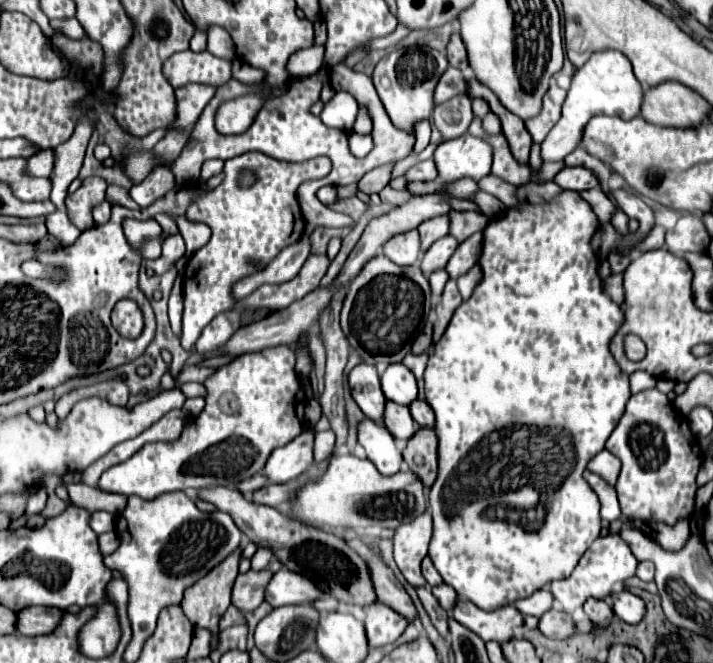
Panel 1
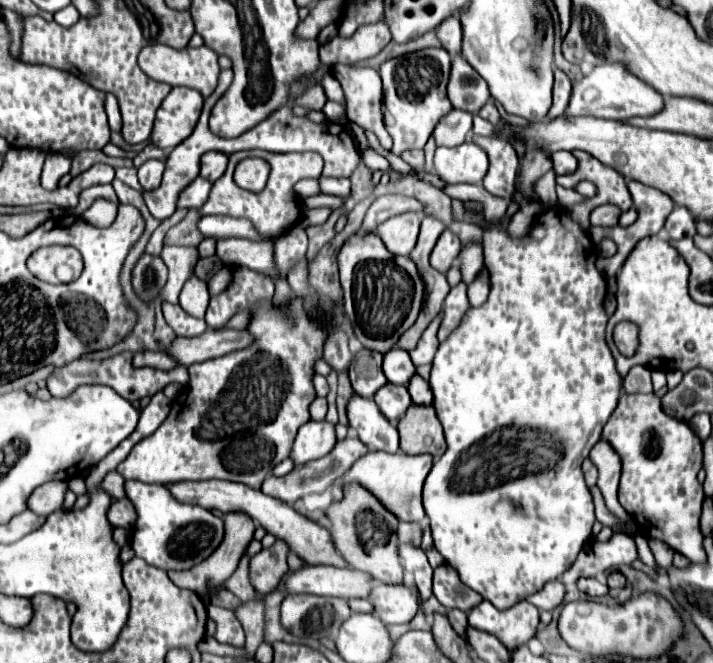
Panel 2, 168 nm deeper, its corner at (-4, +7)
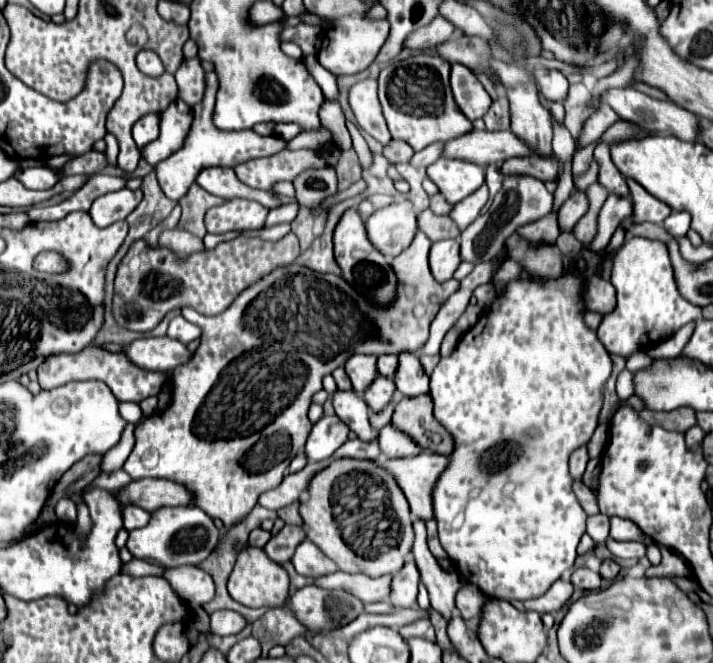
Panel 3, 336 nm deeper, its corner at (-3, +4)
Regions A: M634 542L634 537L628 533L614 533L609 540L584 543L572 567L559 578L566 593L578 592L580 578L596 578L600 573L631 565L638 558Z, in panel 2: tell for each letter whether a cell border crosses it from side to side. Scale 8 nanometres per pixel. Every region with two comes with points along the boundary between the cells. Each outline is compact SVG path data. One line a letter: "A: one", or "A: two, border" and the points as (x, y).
A: one

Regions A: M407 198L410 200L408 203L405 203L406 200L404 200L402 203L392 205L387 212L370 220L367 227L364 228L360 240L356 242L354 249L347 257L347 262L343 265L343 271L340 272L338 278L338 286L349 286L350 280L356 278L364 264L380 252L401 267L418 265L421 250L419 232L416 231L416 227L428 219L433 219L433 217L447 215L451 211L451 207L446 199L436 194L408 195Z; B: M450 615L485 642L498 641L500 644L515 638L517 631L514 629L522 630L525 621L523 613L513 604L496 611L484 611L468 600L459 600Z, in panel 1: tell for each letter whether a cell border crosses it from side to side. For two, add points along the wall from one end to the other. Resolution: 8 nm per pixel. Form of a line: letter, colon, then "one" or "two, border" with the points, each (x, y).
A: two, border (415, 229), (411, 228), (397, 232), (380, 248), (381, 251)
B: one

